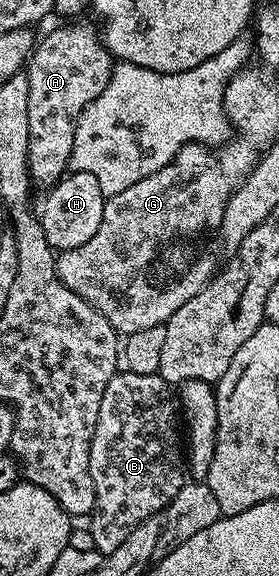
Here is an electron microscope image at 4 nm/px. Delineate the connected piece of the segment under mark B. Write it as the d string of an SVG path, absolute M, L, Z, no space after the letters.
M118 372L103 391L103 403L99 403L99 419L93 428L91 459L89 460L91 483L95 487L95 503L87 526L94 536L94 547L103 555L115 551L148 517L158 516L175 495L187 483L187 469L183 464L183 429L179 424L179 405L171 386L158 372L151 375L135 375Z

